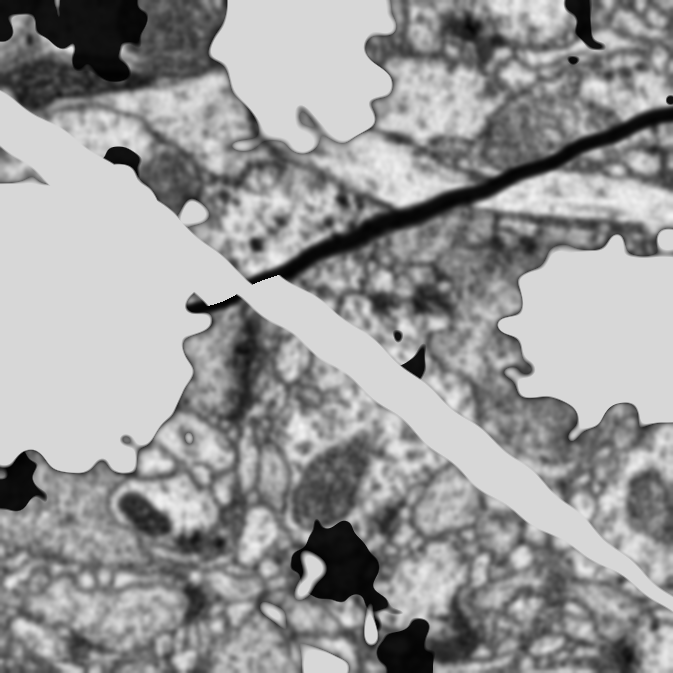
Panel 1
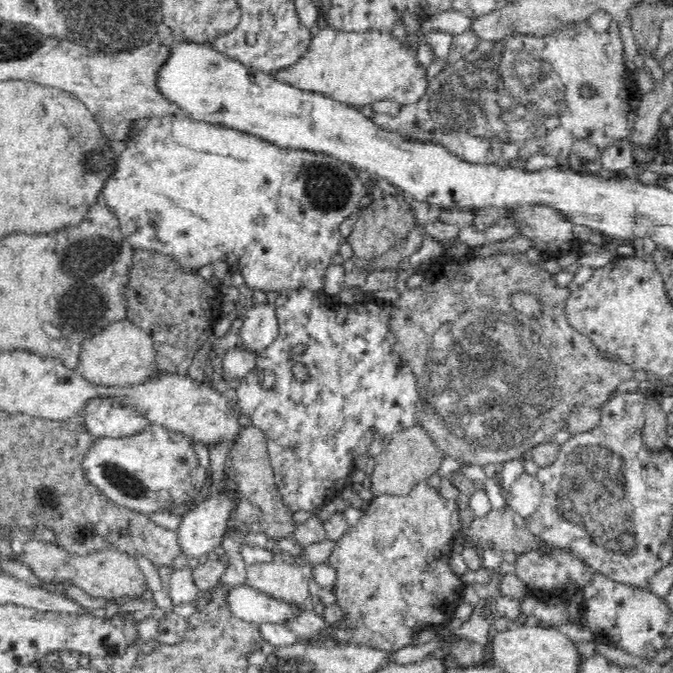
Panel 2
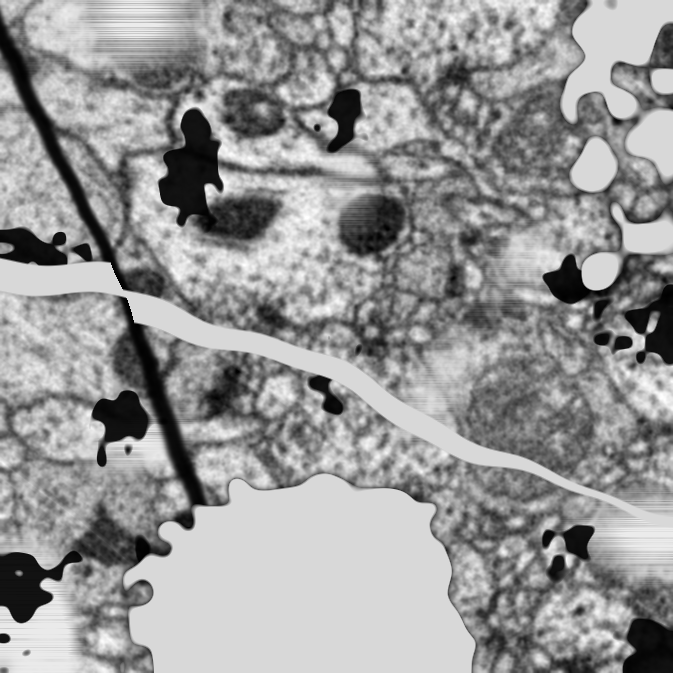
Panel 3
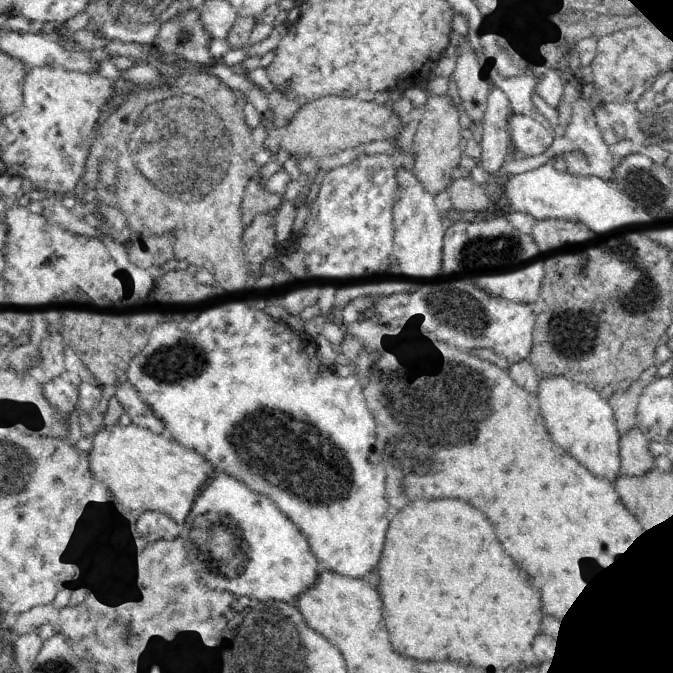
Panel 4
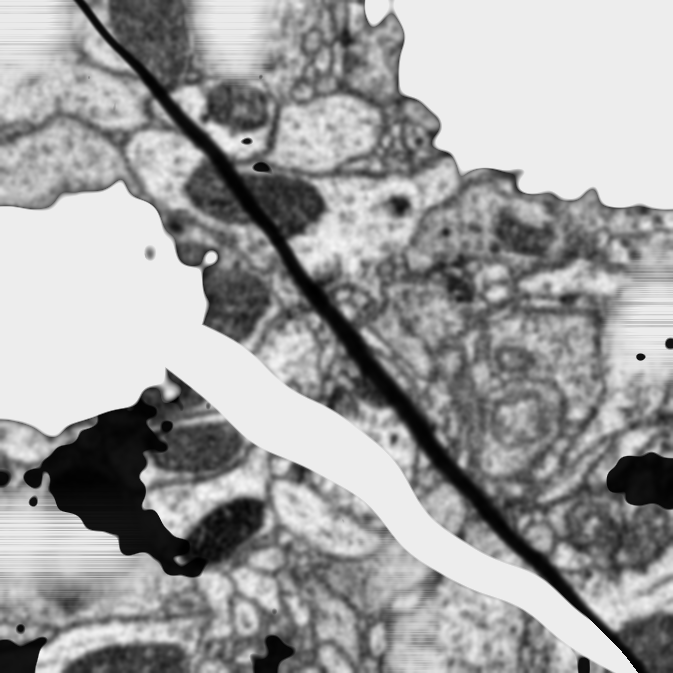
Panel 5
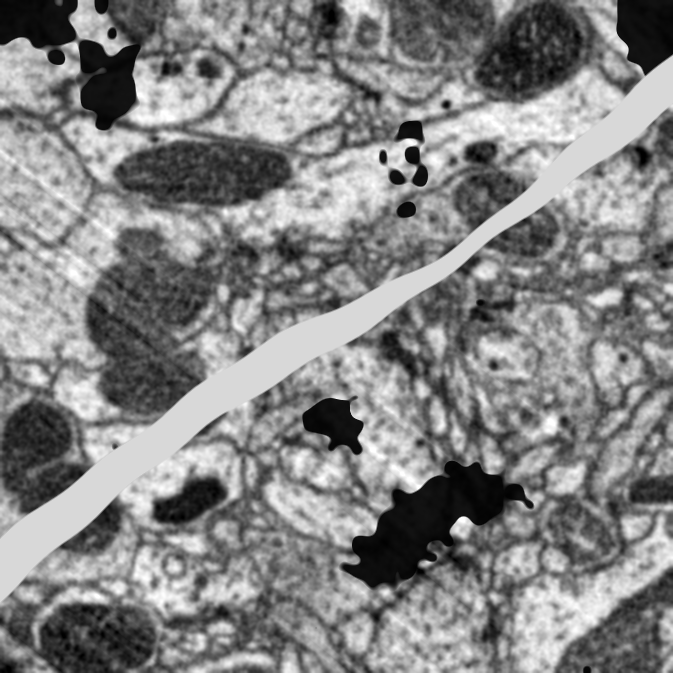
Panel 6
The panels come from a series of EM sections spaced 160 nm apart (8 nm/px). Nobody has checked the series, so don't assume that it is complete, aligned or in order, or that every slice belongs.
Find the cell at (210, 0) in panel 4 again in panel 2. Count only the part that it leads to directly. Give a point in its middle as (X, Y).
(524, 497)

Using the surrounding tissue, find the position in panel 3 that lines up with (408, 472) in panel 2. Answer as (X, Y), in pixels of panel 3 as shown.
(439, 531)

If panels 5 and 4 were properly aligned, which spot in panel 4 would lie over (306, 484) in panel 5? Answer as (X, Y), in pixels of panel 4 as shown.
(396, 245)

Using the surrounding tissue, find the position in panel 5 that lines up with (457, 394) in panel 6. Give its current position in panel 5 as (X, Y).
(468, 401)

